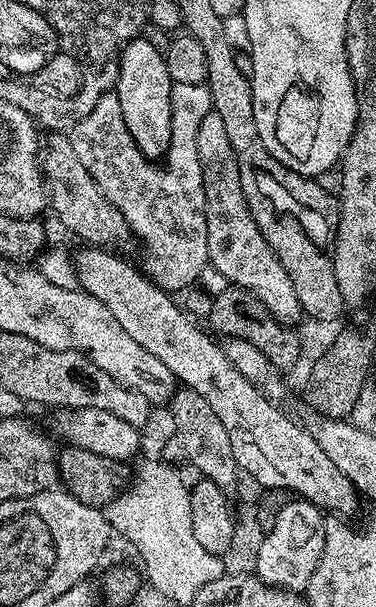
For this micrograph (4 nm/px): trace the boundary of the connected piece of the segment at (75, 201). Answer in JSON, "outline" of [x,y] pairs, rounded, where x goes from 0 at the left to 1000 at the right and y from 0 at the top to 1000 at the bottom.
{"outline":[[[136,216],[125,224],[125,247],[109,252],[109,277],[114,280],[120,303],[125,308],[125,321],[130,326],[133,349],[146,349],[146,357],[181,377],[242,407],[316,407],[324,397],[348,397],[354,386],[343,372],[332,367],[332,361],[306,341],[290,336],[279,328],[279,321],[258,308],[258,301],[247,295],[247,288],[237,288],[237,282],[226,282],[226,269],[215,269],[215,262],[205,262],[205,249],[194,249],[194,236],[186,224],[168,216]]]}

